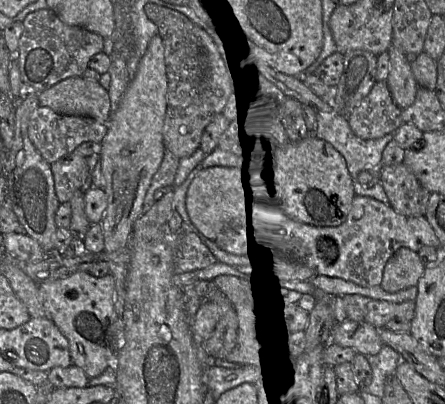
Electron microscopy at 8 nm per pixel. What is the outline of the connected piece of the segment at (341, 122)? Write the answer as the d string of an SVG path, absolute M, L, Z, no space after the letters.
M332 108L331 112L317 112L316 130L309 134L330 143L344 157L352 179L356 178L358 173L363 170L379 170L382 166L382 152L394 137L394 133L389 133L378 139L360 139L353 133L347 118L336 112L334 108Z

